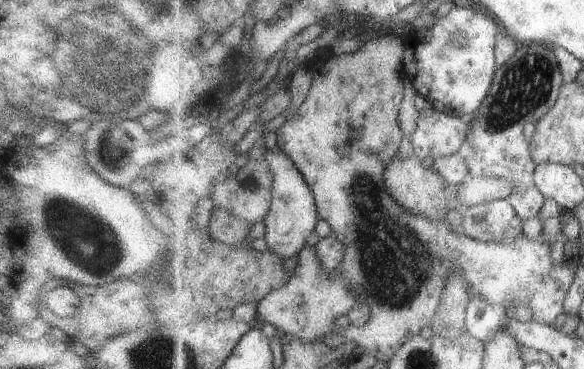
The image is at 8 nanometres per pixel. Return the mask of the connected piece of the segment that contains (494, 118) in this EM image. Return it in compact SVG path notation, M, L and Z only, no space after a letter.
M530 44L524 46L506 66L500 68L496 74L496 84L492 86L492 92L488 94L484 106L474 114L468 144L465 147L465 156L468 166L470 166L470 176L476 178L510 178L516 184L516 192L509 198L516 207L522 220L532 220L540 214L544 208L547 196L535 184L535 170L539 164L531 155L531 139L524 134L526 124L537 124L546 116L559 102L564 86L564 76L558 63L558 58L551 47L546 48L542 44Z

